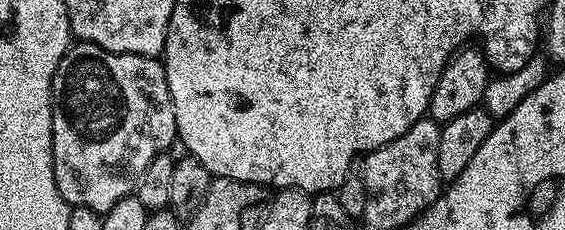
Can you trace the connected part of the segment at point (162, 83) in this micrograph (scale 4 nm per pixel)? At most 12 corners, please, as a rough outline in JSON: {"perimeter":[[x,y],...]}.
{"perimeter":[[72,44],[55,189],[105,214],[176,140],[159,57]]}

